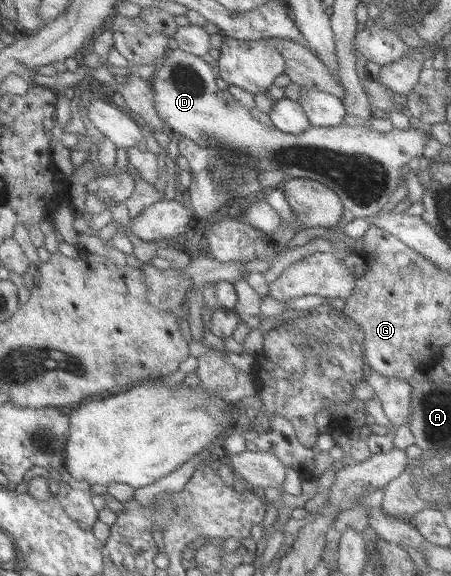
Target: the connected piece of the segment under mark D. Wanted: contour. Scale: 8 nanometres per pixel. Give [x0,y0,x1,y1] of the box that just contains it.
[150,49,431,225]

